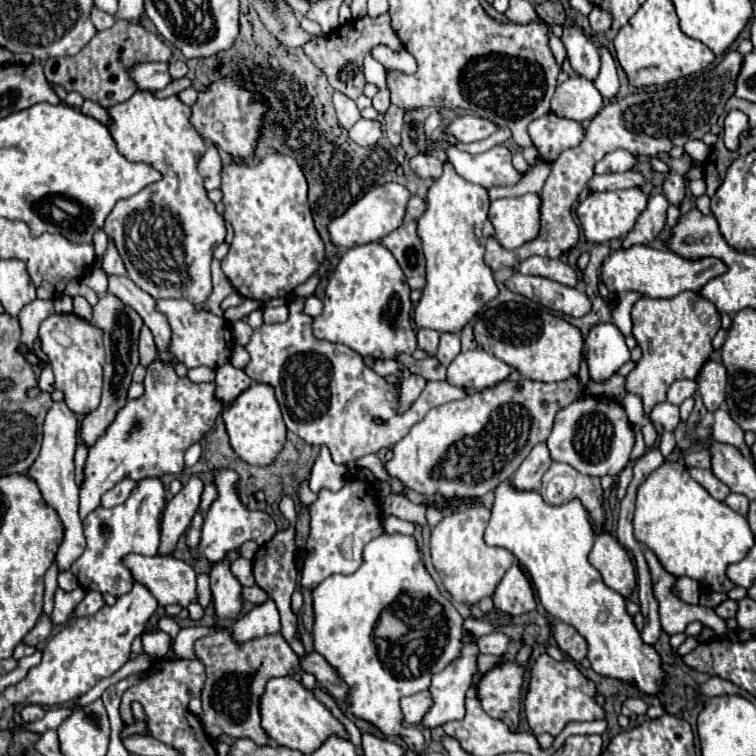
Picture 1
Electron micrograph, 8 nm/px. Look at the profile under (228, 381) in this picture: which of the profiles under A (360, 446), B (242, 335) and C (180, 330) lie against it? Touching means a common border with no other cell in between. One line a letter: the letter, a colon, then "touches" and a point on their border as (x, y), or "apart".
A: touches (248, 376)
B: apart
C: touches (222, 364)

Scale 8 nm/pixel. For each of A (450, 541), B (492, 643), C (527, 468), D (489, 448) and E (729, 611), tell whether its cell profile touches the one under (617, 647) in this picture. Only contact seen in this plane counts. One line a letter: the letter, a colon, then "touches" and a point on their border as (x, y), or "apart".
A: touches (493, 545)
B: apart
C: touches (521, 488)
D: touches (500, 482)
E: apart

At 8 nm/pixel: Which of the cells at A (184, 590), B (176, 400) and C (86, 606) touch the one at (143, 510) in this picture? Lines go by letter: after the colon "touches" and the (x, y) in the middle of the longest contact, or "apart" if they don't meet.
A: touches (136, 553)
B: touches (148, 476)
C: touches (96, 591)

